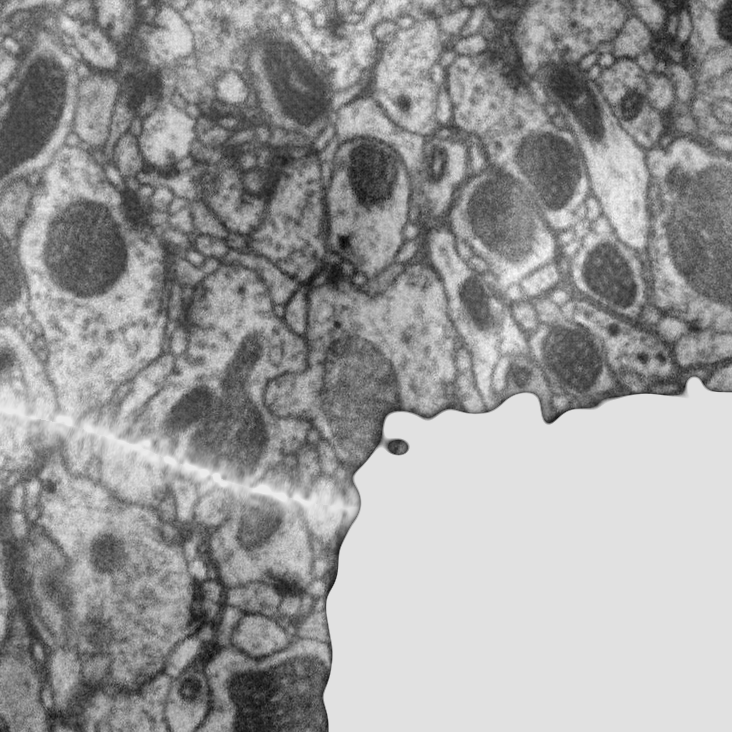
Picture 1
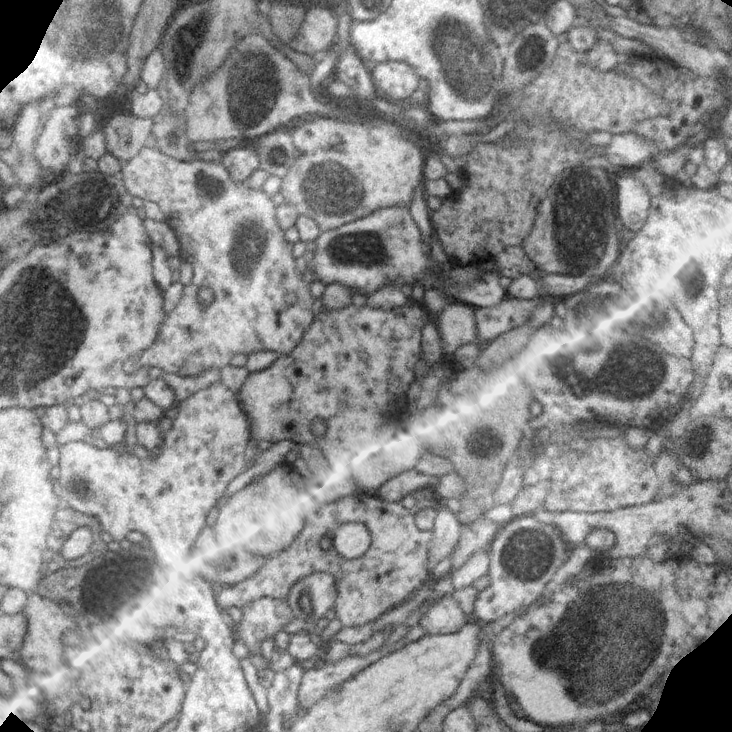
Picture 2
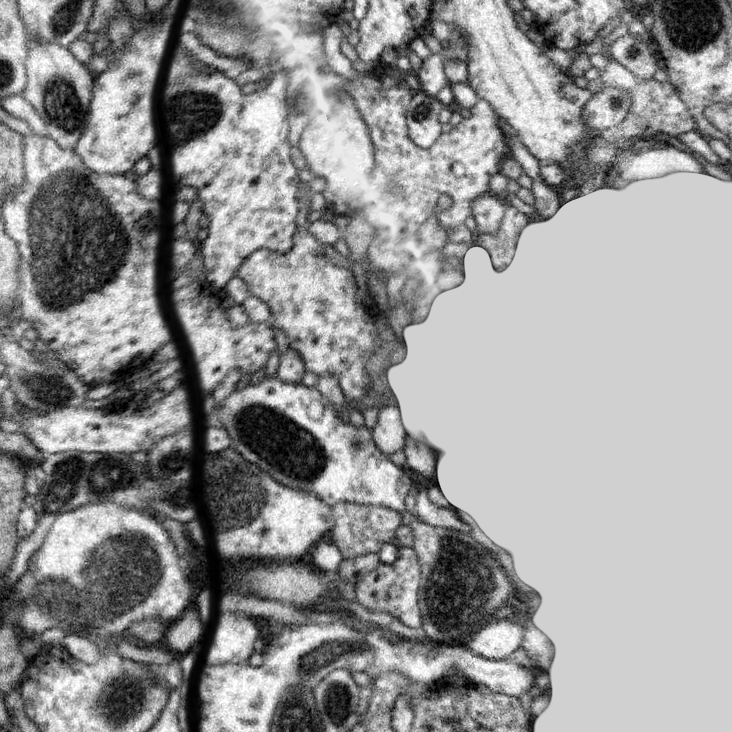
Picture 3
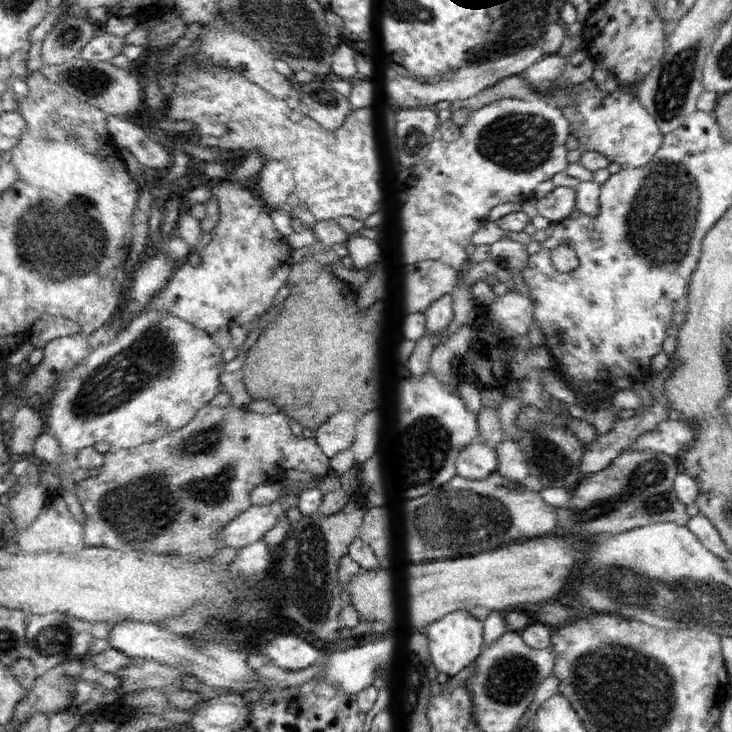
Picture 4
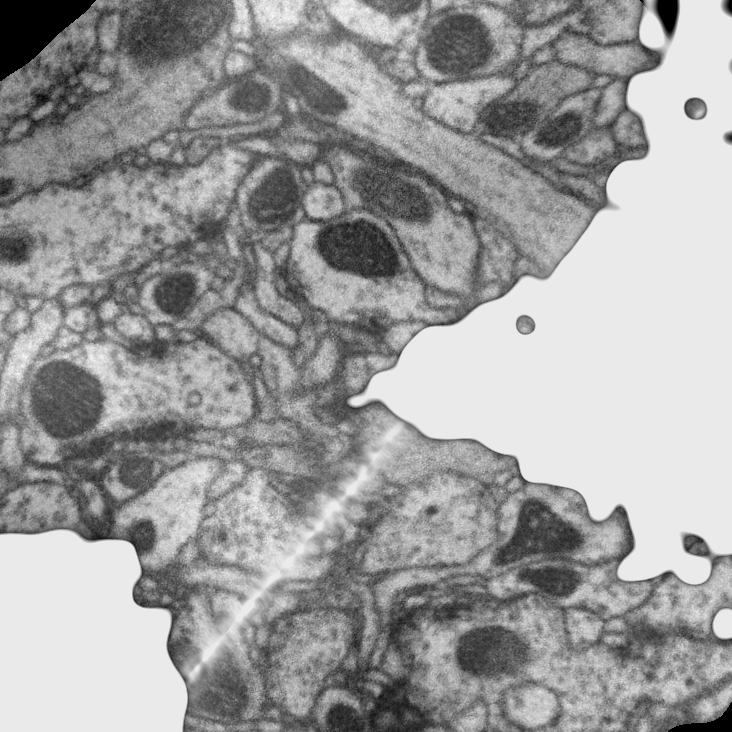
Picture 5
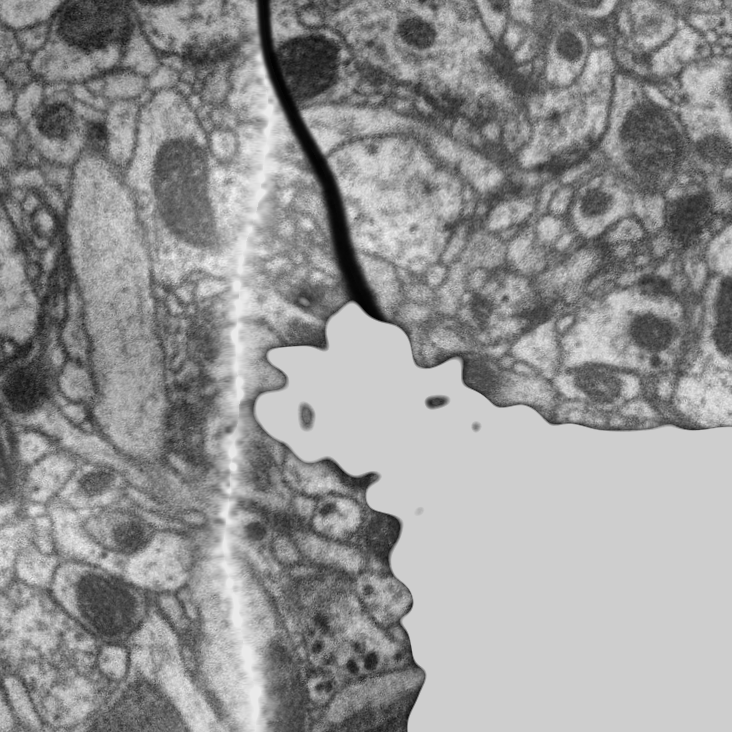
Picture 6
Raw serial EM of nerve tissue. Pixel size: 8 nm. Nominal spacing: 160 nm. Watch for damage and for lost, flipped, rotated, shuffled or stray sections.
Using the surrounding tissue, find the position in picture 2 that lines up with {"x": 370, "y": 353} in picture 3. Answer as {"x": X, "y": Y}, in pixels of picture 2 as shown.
{"x": 386, "y": 371}

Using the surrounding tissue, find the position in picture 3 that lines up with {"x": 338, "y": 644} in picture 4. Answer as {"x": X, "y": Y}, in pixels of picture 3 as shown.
{"x": 427, "y": 633}

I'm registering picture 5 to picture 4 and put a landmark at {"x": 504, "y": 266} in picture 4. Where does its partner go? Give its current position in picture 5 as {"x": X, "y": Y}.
{"x": 177, "y": 306}

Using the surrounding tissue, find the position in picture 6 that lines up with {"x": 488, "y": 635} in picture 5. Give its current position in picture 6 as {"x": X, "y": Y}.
{"x": 406, "y": 35}

